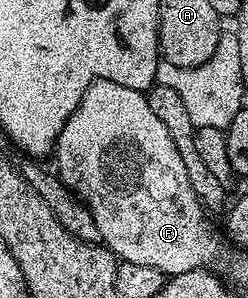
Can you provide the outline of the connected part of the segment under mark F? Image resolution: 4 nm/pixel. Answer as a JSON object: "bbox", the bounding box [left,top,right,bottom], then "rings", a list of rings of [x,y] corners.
{"bbox":[55,79,221,277],"rings":[[[97,79],[83,93],[79,105],[63,125],[63,129],[57,135],[55,144],[55,174],[86,207],[89,208],[91,217],[95,217],[97,234],[100,242],[108,247],[118,260],[134,263],[135,265],[151,265],[154,269],[159,269],[166,277],[172,277],[179,273],[196,271],[208,268],[209,263],[217,259],[217,254],[221,251],[221,235],[217,232],[217,227],[208,219],[207,208],[199,201],[195,189],[191,189],[191,181],[187,181],[187,169],[183,165],[183,157],[179,157],[179,149],[175,149],[175,141],[171,141],[171,133],[167,133],[167,128],[163,126],[163,121],[155,117],[151,109],[148,98],[142,92],[131,89],[127,85],[119,85],[110,79]]]}

